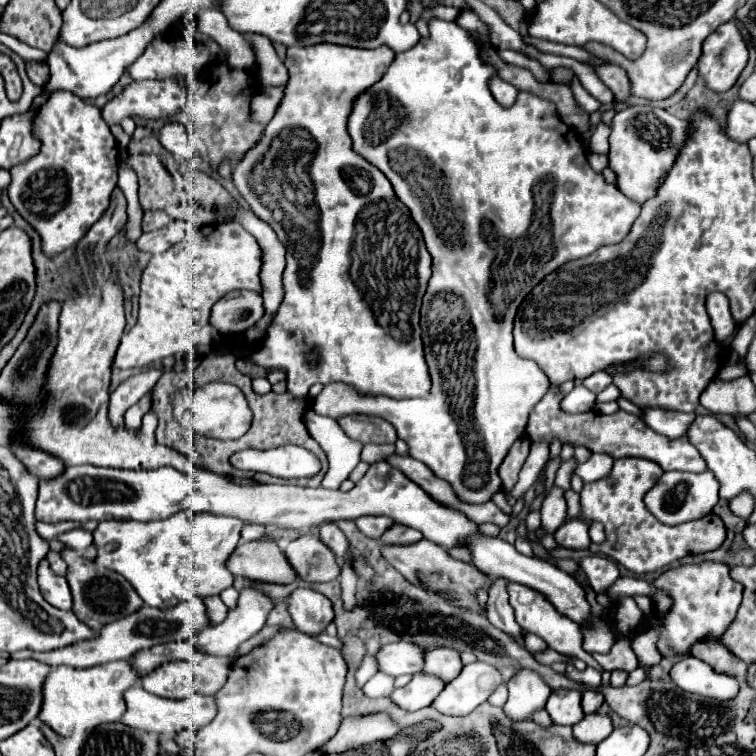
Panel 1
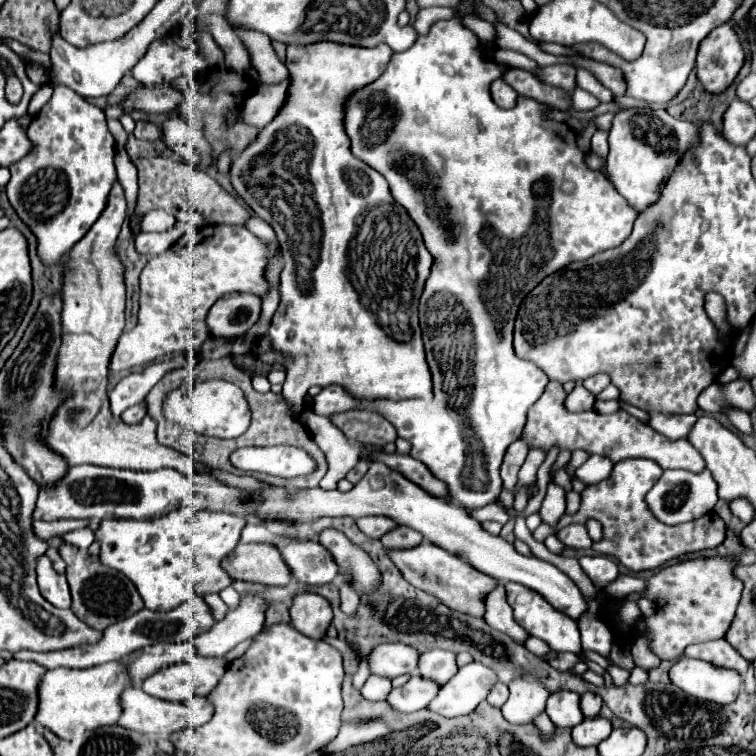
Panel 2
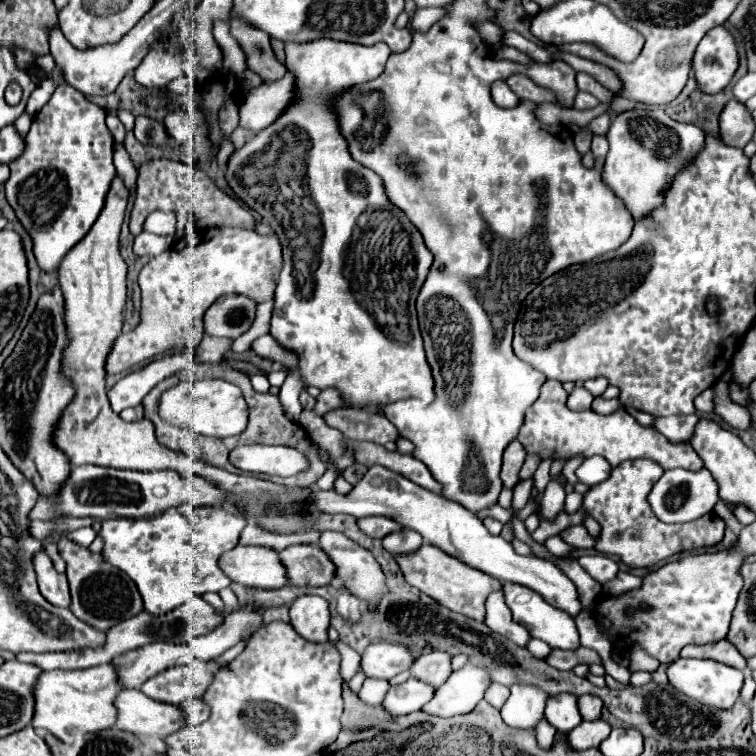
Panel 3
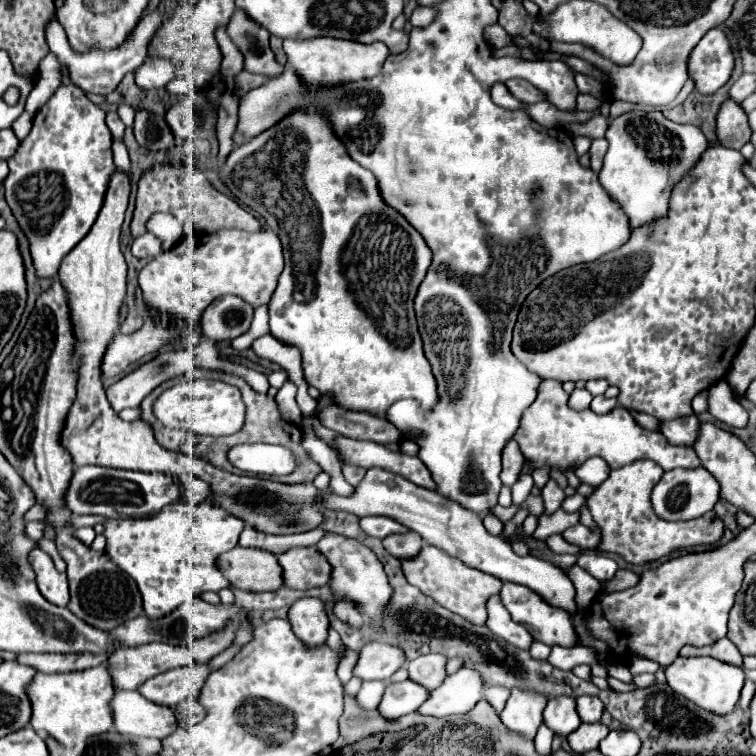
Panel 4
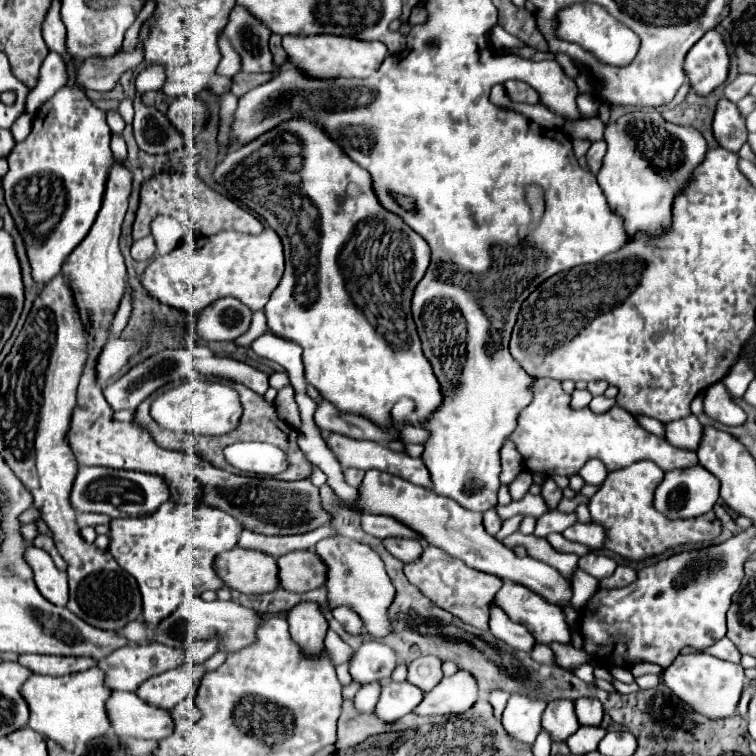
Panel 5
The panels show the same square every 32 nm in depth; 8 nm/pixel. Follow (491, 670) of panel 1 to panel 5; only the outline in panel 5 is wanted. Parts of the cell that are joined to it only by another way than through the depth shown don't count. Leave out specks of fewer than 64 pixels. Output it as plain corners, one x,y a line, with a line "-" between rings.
458,670
454,676
444,678
434,690
426,692
420,706
414,710
420,716
430,714
462,714
478,700
478,682
466,672

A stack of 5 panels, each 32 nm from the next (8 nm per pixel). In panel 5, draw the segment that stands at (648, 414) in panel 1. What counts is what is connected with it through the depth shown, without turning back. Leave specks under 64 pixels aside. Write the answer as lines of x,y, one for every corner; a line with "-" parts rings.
688,416
664,424
664,432
666,432
666,440
672,446
696,450
696,444
700,444
700,436
702,436
702,424
698,422
696,416

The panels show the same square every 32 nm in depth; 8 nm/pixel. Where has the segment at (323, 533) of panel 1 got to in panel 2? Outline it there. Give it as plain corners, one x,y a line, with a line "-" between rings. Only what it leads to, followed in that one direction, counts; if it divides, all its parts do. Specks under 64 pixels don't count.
324,528
320,532
320,544
324,544
332,552
336,564
342,570
352,574
354,584
358,584
362,592
372,592
372,588
380,584
380,572
376,564
372,564
370,556
366,556
364,550
354,546
340,530

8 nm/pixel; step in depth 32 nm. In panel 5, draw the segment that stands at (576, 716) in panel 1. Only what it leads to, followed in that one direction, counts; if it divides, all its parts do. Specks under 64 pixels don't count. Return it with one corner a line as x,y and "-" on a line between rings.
552,700
548,702
544,716
542,716
542,726
552,734
552,740
562,742
572,732
580,728
576,712
574,712
574,702
572,700

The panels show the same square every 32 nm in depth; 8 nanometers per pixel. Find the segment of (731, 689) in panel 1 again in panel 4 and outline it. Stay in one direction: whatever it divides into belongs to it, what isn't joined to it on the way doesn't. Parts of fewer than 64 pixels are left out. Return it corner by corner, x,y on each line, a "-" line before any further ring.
678,656
666,668
666,680
668,680
670,688
674,688
674,692
686,696
688,700
694,700
698,706
702,706
710,712
724,714
724,712
732,712
732,708
736,706
736,702
740,698
740,690
742,690
742,684
744,684
744,672
738,666
724,664
724,662
708,658
708,656

